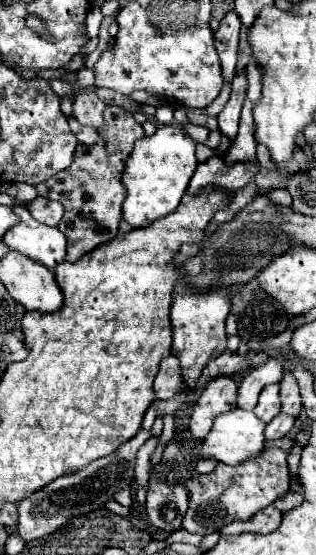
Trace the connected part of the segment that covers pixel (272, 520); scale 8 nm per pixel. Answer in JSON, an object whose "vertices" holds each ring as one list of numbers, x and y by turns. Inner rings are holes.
{"vertices":[[268,505,248,521,234,521,234,523,226,525,222,529,222,533,224,535,236,535,236,533,262,533,262,535,266,535,266,533,274,531,280,525,280,521,282,521,282,513,274,505]]}

